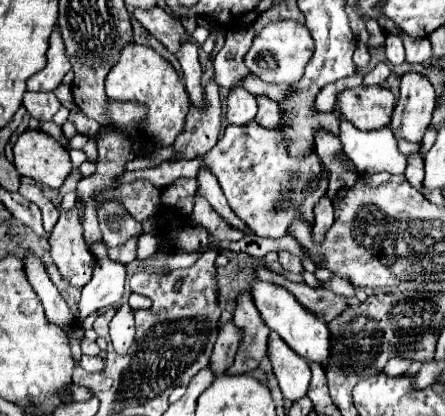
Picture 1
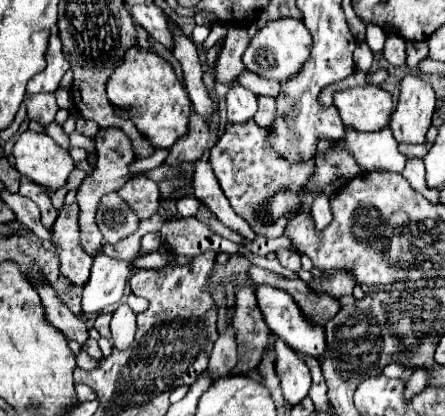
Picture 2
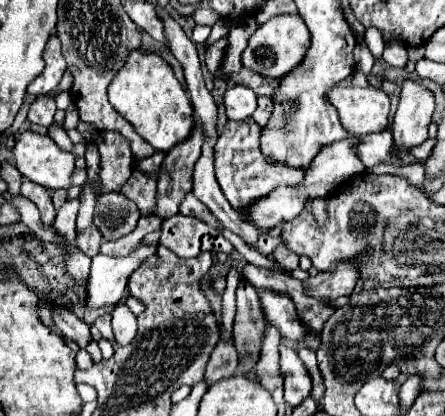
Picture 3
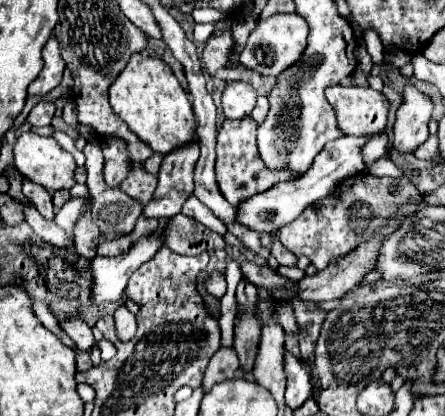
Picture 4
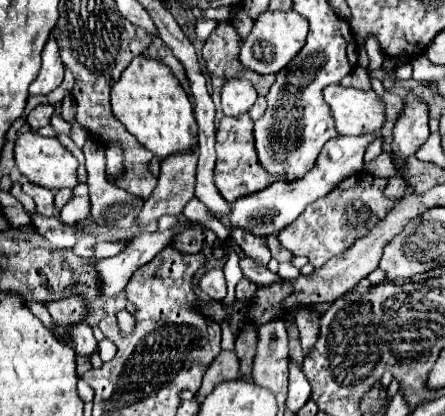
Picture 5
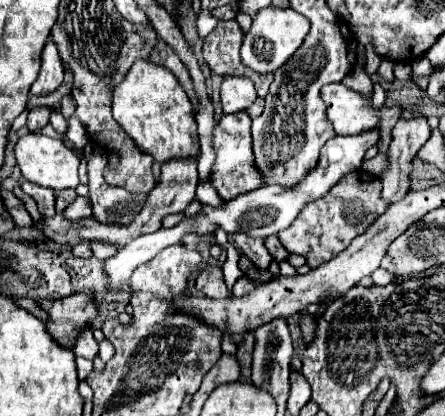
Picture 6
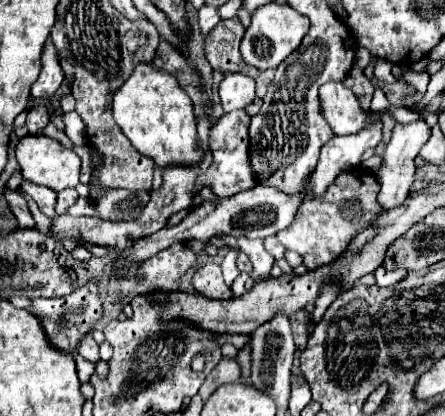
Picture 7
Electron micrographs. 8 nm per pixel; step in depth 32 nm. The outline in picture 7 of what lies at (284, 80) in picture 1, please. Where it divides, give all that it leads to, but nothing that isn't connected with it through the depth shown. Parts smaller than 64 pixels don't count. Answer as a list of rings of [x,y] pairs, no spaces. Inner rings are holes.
[[[274,2],[266,4],[252,14],[252,22],[240,44],[240,54],[248,66],[254,66],[260,72],[264,72],[268,68],[278,68],[300,46],[308,28],[310,28],[308,18],[300,16],[288,4],[286,6],[278,6]]]

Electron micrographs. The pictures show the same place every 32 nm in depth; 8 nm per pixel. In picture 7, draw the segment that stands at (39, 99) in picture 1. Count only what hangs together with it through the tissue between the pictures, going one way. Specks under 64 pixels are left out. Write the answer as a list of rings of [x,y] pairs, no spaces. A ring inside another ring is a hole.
[[[34,106],[32,110],[28,110],[26,126],[30,134],[40,134],[48,122],[50,122],[50,112],[46,106]]]

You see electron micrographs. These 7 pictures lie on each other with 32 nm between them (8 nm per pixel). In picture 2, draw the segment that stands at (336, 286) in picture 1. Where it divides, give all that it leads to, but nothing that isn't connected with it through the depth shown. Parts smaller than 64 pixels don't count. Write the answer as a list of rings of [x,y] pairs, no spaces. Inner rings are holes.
[[[330,272],[330,278],[316,278],[310,288],[312,290],[322,290],[322,292],[328,292],[336,298],[342,298],[342,296],[352,296],[352,290],[354,290],[354,280],[352,276],[348,276],[346,272]]]

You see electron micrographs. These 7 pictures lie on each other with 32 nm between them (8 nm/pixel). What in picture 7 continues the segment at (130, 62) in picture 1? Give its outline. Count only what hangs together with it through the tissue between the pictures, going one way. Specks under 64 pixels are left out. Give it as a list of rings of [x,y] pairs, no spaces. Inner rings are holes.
[[[138,62],[130,78],[114,92],[112,110],[116,124],[130,138],[132,146],[144,156],[150,156],[158,166],[198,164],[200,154],[204,156],[200,152],[192,102],[172,74],[148,62]]]

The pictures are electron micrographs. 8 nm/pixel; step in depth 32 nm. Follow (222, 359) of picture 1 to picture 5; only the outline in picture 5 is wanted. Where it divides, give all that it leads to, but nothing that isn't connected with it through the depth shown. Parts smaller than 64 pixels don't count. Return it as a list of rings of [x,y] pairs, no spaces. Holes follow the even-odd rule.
[[[222,350],[204,374],[204,380],[200,386],[200,400],[204,400],[204,396],[210,394],[216,384],[234,380],[234,378],[238,378],[238,356],[236,356],[236,352]]]

